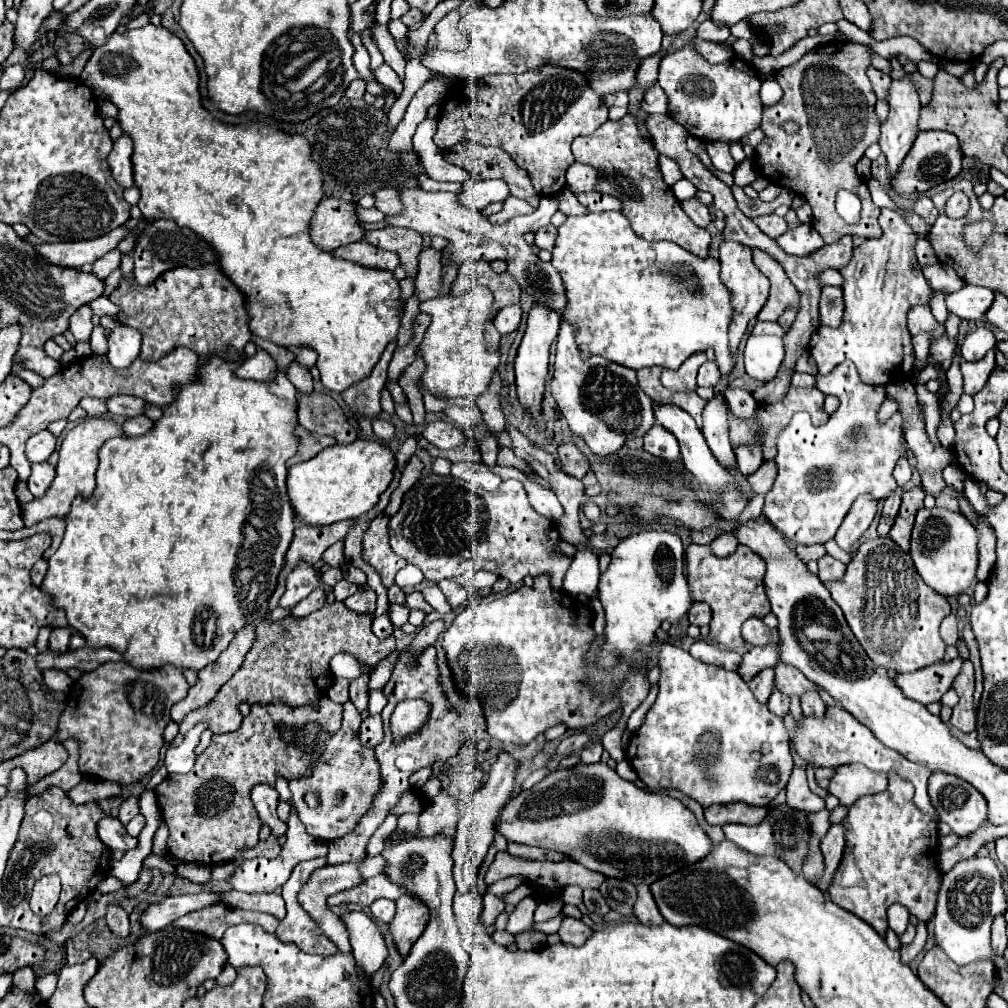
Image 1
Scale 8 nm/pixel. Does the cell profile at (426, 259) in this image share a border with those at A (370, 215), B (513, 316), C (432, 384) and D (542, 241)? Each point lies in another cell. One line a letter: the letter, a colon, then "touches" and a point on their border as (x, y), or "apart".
A: apart
B: apart
C: touches (428, 299)
D: apart

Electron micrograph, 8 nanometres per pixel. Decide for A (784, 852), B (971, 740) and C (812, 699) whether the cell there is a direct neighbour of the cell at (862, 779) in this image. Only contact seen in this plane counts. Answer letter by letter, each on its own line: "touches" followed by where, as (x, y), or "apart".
A: apart
B: apart
C: apart

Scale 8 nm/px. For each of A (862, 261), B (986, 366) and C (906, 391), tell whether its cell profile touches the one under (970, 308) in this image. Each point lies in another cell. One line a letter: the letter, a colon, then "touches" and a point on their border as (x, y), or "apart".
A: touches (945, 304)
B: apart
C: apart

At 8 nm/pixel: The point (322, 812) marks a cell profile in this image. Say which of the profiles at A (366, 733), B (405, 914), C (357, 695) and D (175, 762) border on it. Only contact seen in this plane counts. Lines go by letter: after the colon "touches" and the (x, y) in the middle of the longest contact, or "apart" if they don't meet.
A: touches (364, 745)
B: apart
C: touches (355, 706)
D: apart

